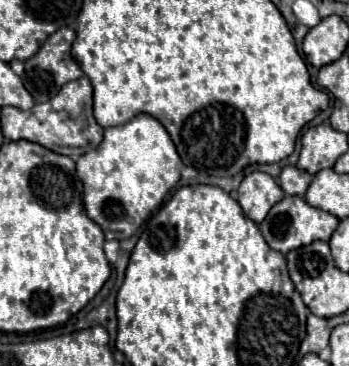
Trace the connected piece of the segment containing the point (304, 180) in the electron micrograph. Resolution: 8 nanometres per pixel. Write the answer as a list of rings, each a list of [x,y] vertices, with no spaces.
[[[292,165],[284,167],[282,173],[280,173],[280,177],[278,177],[278,183],[280,183],[282,191],[286,195],[298,195],[298,197],[304,197],[310,181],[312,181],[310,173],[302,171],[298,167],[292,167]]]

